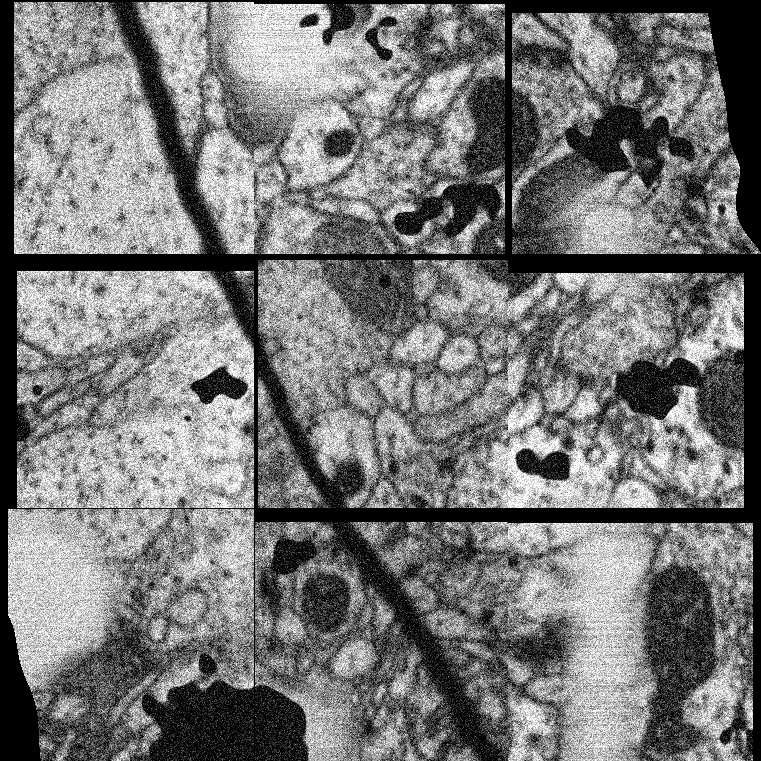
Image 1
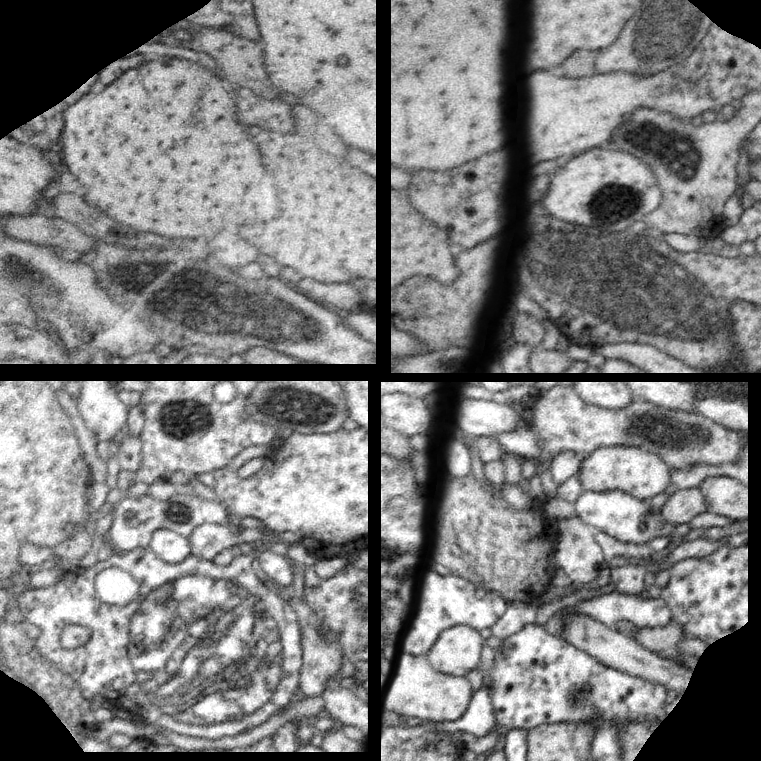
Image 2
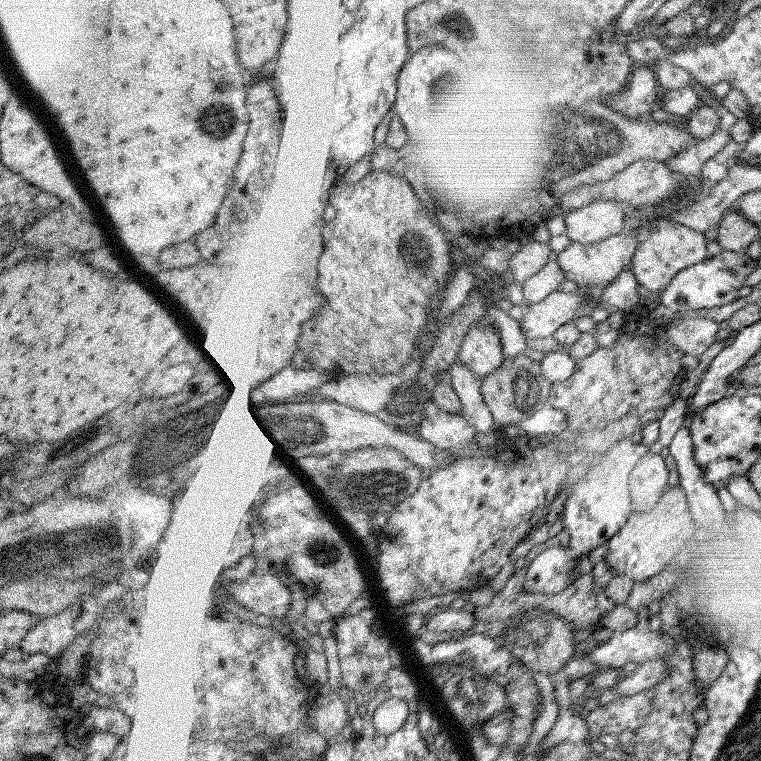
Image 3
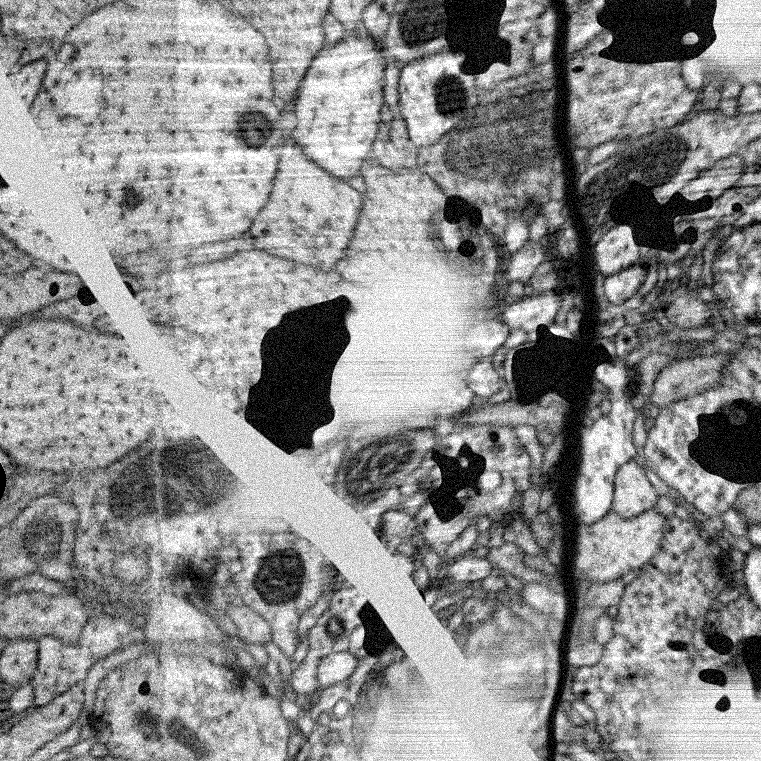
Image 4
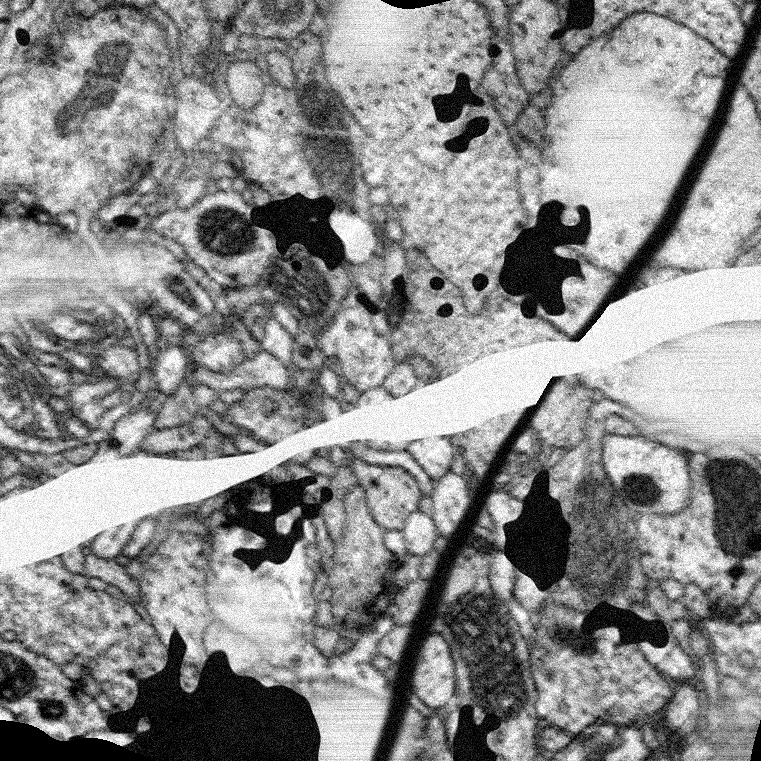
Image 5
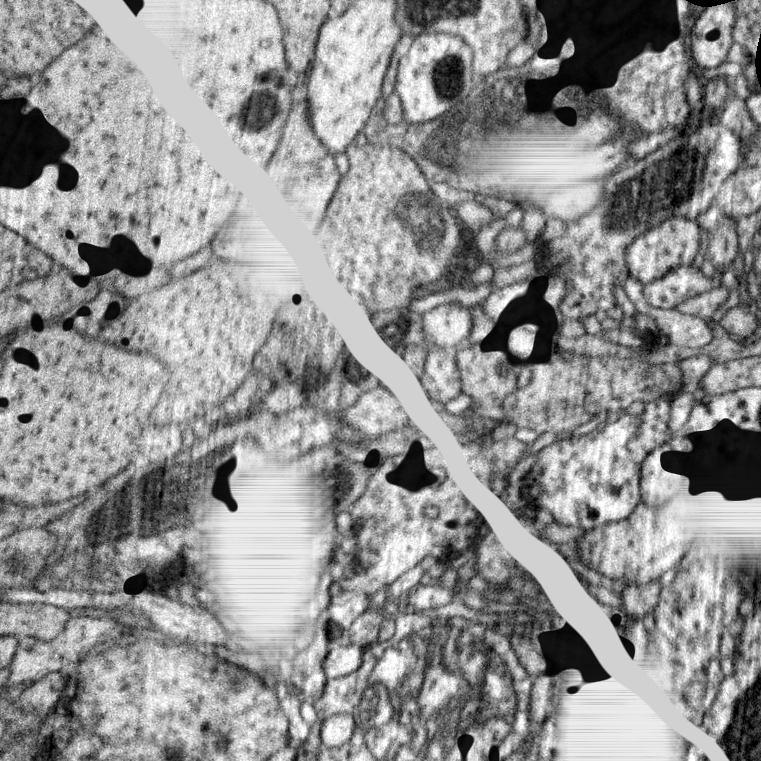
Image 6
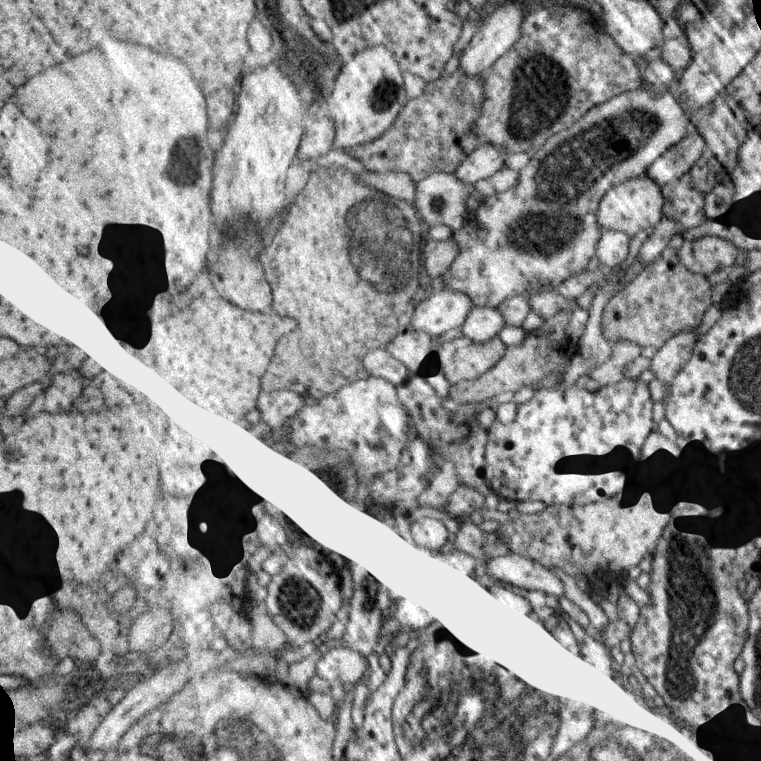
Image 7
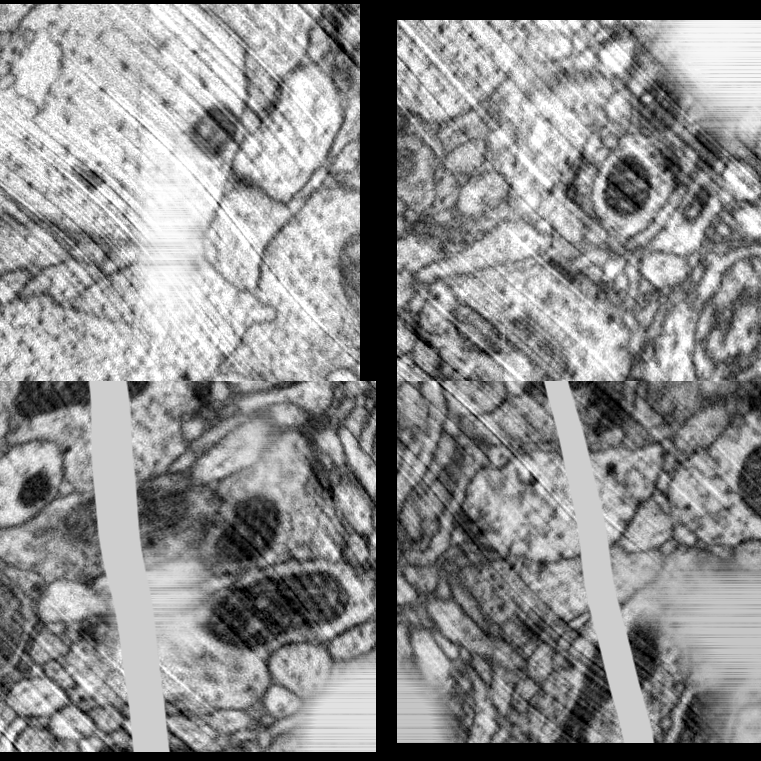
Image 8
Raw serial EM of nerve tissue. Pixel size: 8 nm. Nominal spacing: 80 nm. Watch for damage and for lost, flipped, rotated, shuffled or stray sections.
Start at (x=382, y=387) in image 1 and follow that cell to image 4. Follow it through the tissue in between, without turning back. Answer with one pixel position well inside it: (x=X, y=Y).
(x=487, y=336)

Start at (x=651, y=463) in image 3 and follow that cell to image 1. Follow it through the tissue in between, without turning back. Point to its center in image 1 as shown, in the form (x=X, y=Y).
(x=636, y=503)

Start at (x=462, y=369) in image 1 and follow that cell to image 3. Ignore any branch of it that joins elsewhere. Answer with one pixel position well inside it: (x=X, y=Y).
(x=559, y=367)

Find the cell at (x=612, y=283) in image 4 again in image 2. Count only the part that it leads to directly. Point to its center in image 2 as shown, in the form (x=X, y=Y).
(x=624, y=519)

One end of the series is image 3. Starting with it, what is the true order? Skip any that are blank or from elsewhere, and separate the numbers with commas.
3, 2, 6, 4, 5, 8, 7, 1

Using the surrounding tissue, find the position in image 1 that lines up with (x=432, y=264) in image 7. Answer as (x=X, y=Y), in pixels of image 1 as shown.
(x=420, y=286)

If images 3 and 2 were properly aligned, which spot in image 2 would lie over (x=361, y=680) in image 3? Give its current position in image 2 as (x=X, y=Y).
(x=119, y=541)

